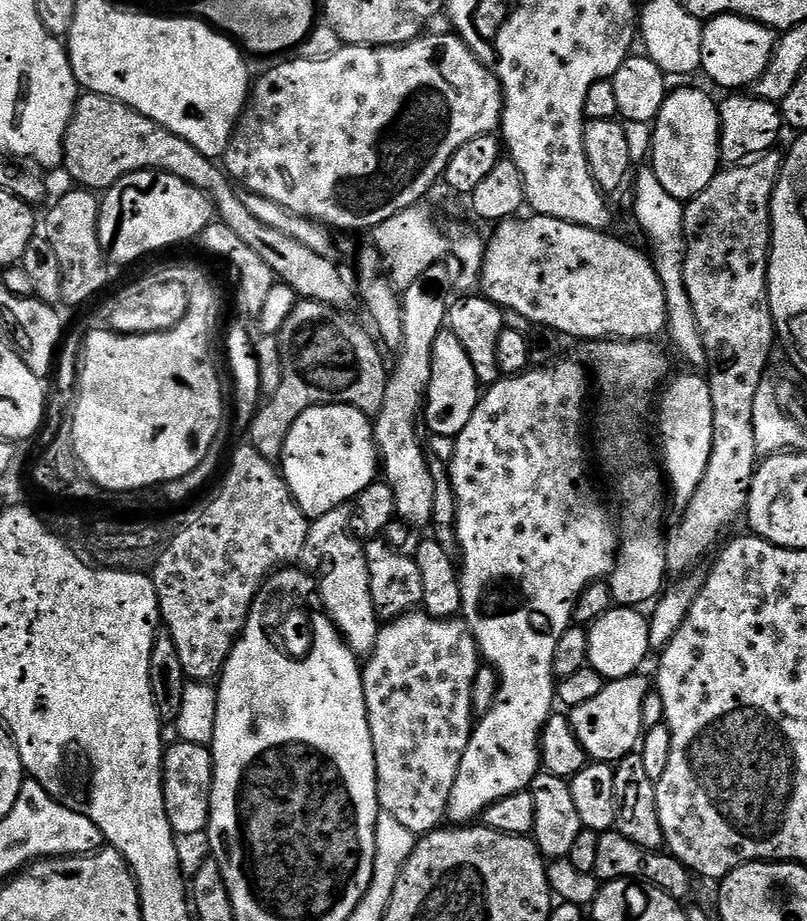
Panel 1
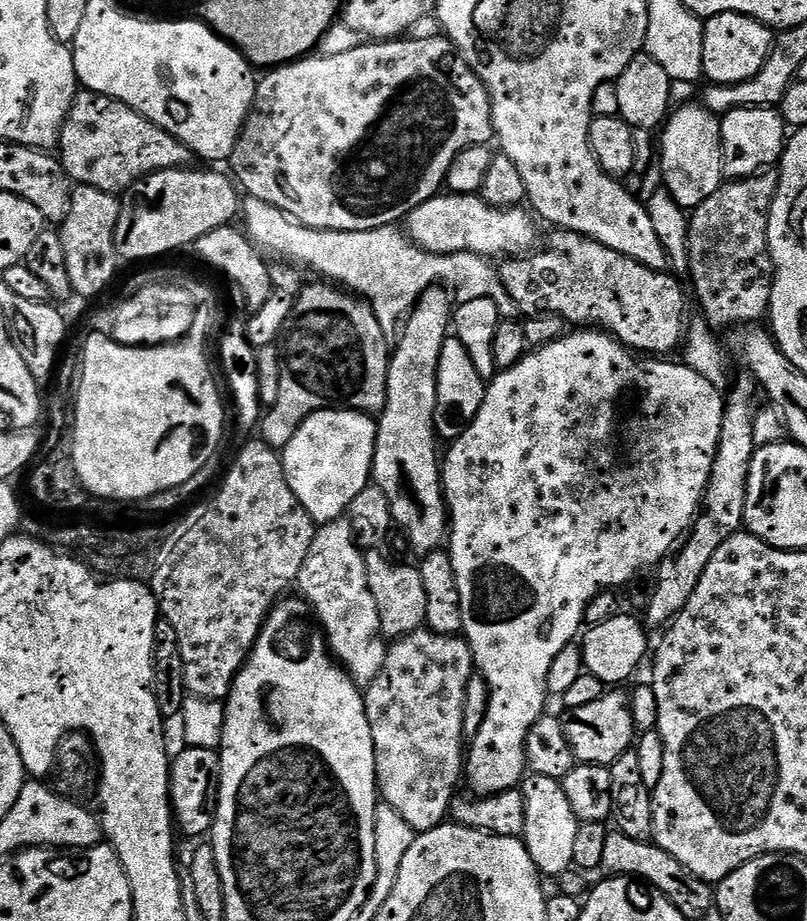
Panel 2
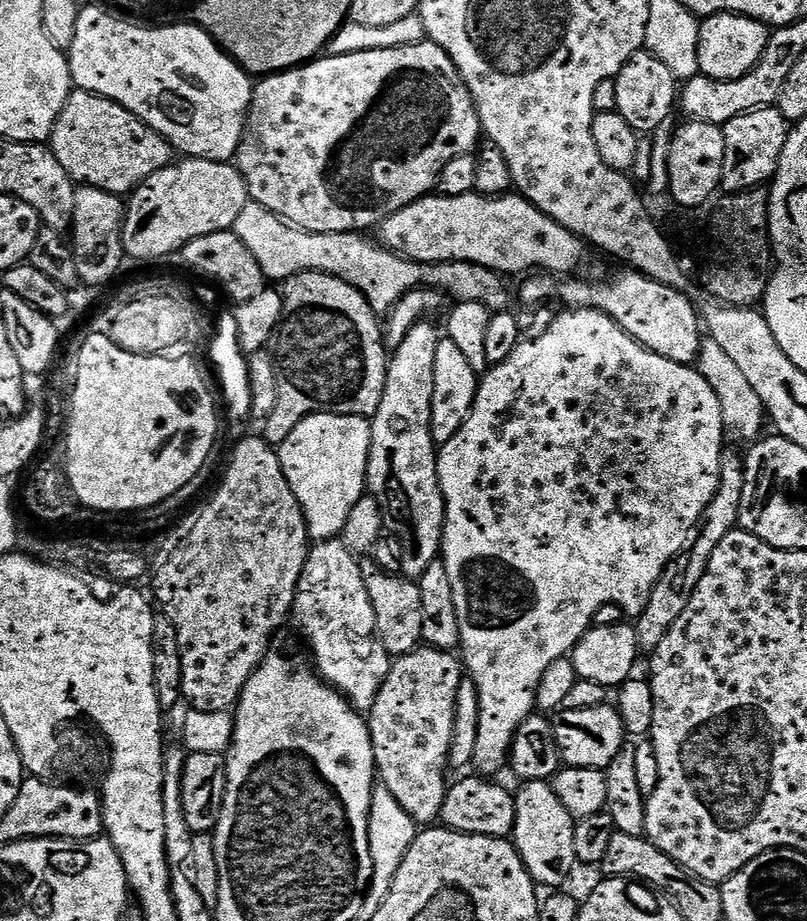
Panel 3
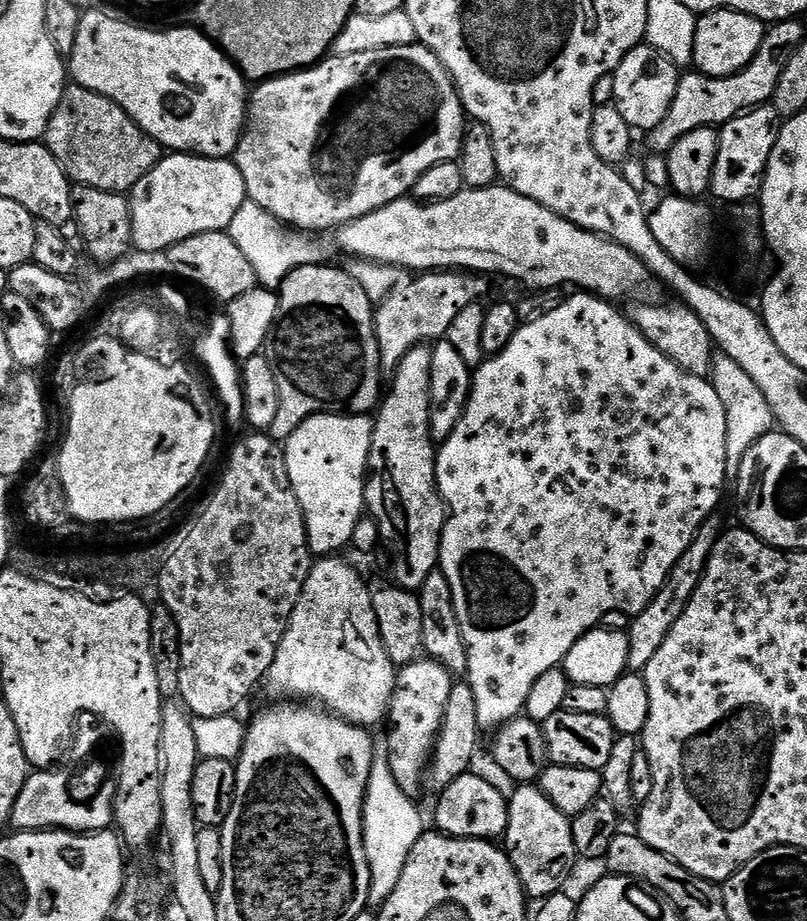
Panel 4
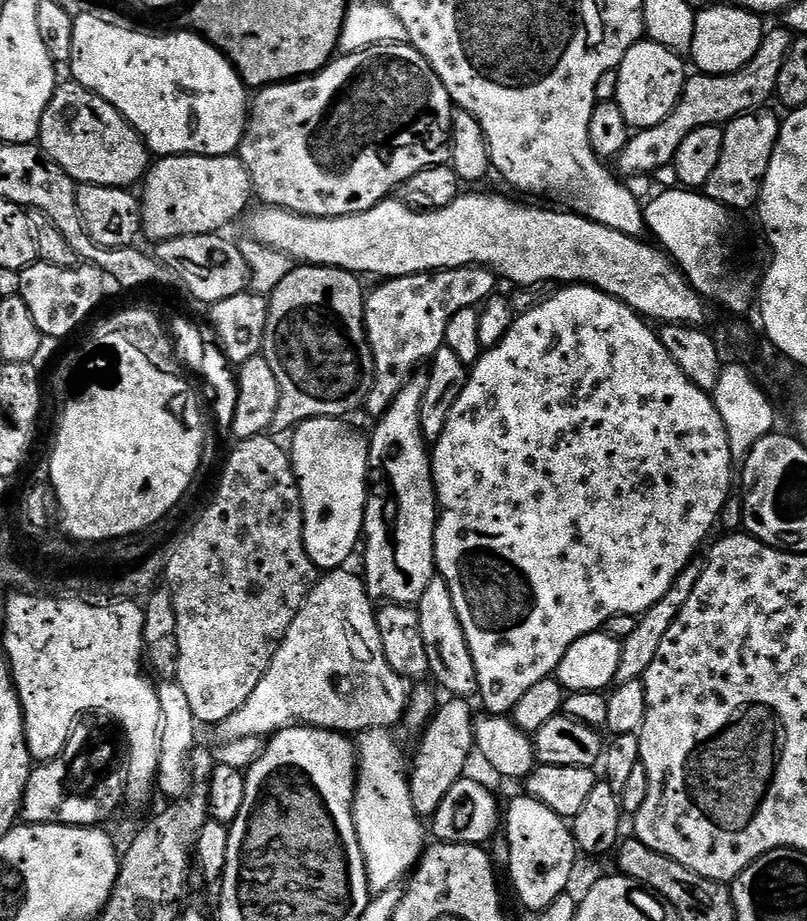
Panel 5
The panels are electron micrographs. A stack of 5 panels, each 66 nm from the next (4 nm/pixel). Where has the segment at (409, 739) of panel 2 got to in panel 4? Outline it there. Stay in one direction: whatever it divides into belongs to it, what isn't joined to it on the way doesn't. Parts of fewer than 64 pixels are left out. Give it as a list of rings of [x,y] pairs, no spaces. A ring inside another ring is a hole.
[[[421,658],[403,665],[397,671],[392,701],[388,704],[388,753],[386,759],[394,782],[407,796],[419,797],[420,787],[426,784],[426,769],[432,759],[436,735],[440,732],[446,712],[446,701],[454,683],[453,673],[434,659]]]

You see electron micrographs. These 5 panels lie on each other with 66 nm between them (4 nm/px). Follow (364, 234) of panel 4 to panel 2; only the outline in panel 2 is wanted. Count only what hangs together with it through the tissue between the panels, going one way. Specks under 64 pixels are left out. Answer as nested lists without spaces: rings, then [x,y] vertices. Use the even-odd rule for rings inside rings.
[[[437,194],[408,215],[406,232],[419,248],[443,256],[455,252],[476,252],[485,258],[515,258],[531,253],[537,247],[537,221],[531,211],[524,210],[520,206],[491,208],[479,195]]]

